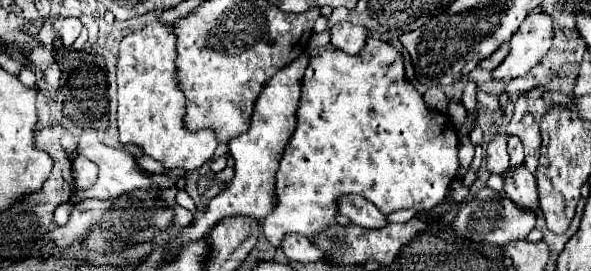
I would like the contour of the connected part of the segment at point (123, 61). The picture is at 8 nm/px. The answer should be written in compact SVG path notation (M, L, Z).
M149 23L143 31L133 31L121 41L117 57L119 141L141 147L145 155L167 169L181 167L185 171L195 171L205 161L213 159L217 137L211 129L201 129L197 133L185 129L185 95L175 81L175 59L175 35L167 25Z

